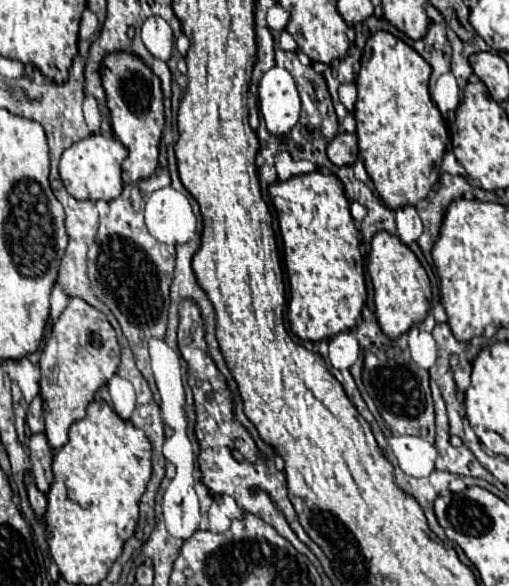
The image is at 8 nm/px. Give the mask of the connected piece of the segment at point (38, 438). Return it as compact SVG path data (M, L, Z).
M33 435L29 439L29 461L31 461L31 475L41 493L47 493L53 483L51 473L51 445L47 443L45 435Z

